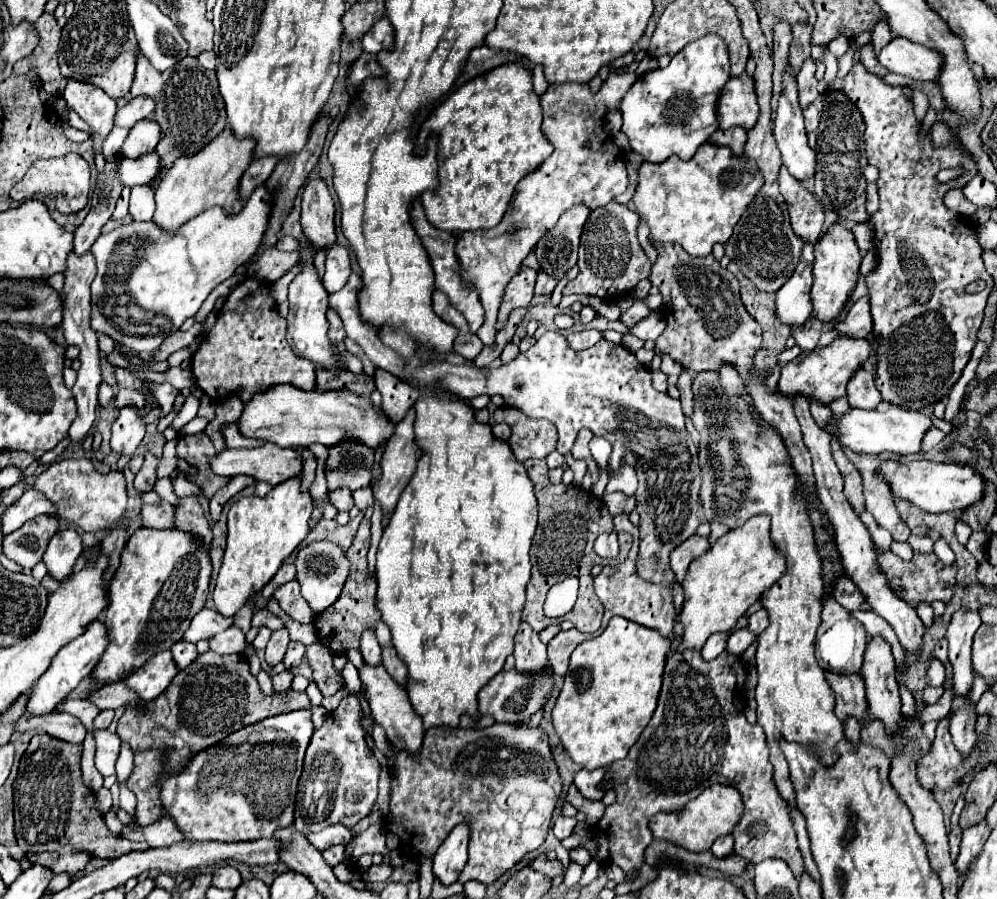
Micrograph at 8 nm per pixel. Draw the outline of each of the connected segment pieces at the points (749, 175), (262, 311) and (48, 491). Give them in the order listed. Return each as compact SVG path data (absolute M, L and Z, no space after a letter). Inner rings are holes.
M703 143L693 159L667 159L663 163L643 163L633 205L649 225L655 243L679 243L689 255L705 257L715 243L727 243L733 227L763 187L757 163L745 155L735 155L729 147Z
M257 279L243 281L227 297L217 323L191 357L191 371L195 375L195 383L205 393L223 393L231 387L231 391L237 389L243 405L255 393L267 391L273 385L291 383L303 391L315 391L317 385L315 365L307 363L307 359L295 357L285 339L285 323L271 295L271 283ZM247 289L255 289L255 294Z
M63 459L59 463L53 463L47 471L43 471L35 483L37 491L43 491L47 499L57 507L59 517L73 521L83 531L97 533L97 531L109 531L123 519L125 505L127 505L127 489L125 489L125 477L119 471L111 471L107 475L101 475L95 471L91 459Z

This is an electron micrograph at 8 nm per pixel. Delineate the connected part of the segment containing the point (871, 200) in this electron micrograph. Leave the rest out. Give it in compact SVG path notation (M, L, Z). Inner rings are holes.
M867 181L867 211L869 211L869 215L873 215L875 211L877 211L877 207L879 207L879 203L877 203L877 191L875 191L875 181Z

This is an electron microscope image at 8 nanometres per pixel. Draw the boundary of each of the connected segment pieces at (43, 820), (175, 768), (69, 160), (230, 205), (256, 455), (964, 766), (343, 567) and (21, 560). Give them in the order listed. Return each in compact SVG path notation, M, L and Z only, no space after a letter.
M35 735L27 747L27 751L21 757L19 773L13 783L13 797L15 797L15 837L17 845L21 849L29 849L29 845L47 843L47 841L59 841L61 845L71 845L75 851L87 851L91 857L99 859L113 859L117 855L139 851L141 847L135 843L135 849L131 849L127 839L113 837L111 831L105 825L103 815L95 809L95 793L83 783L81 779L81 745L75 743L63 743L51 735Z
M213 651L199 655L195 663L179 671L163 695L147 703L147 711L143 711L143 715L135 715L135 711L127 707L119 719L117 735L121 741L127 741L135 753L129 789L137 795L137 823L151 825L165 815L157 785L165 773L175 775L183 771L197 753L217 745L241 727L307 707L311 707L309 697L293 689L265 697L257 679L249 671L245 655L215 655Z
M65 155L61 159L39 159L35 161L25 177L11 189L13 201L25 201L35 195L57 195L57 211L77 213L87 205L89 193L89 165L79 155Z
M227 125L211 143L207 143L207 147L199 151L199 155L187 155L183 159L177 159L177 163L165 171L155 193L157 211L153 221L167 231L175 231L175 227L181 227L183 223L187 223L187 219L193 219L201 211L215 205L225 207L227 213L241 211L243 199L239 197L239 181L253 161L253 153L255 139L237 139Z
M265 443L263 447L257 449L225 449L213 459L213 471L221 477L233 477L233 475L251 475L257 481L267 481L271 485L279 485L291 477L301 475L303 471L303 457L295 449L283 449L277 447L275 443Z
M941 719L937 725L937 737L931 747L931 751L921 759L917 767L919 783L927 789L947 789L957 781L963 781L963 777L973 769L981 755L981 747L977 745L975 751L963 759L959 751L955 751L955 745L951 743L951 735L947 729L947 719Z
M313 541L307 547L297 551L295 567L297 567L297 581L301 585L303 597L309 603L309 607L319 615L321 611L325 611L327 607L331 607L337 601L337 597L347 581L351 563L341 545L331 543L331 541Z
M43 515L39 519L33 519L31 523L19 527L17 531L5 535L3 553L23 569L33 569L41 561L51 537L57 531L59 521L55 517Z

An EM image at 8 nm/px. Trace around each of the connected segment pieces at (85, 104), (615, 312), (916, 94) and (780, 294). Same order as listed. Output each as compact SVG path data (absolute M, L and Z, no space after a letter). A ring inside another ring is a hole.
M73 79L67 83L63 99L93 129L93 139L97 141L97 147L103 145L109 131L113 129L113 119L117 111L115 101L107 97L103 89Z
M589 297L589 301L591 301L591 307L593 307L599 315L603 315L603 317L607 317L607 319L611 319L611 321L615 321L615 319L621 317L621 309L619 309L617 303L605 303L605 301L597 299L597 297Z
M913 91L913 93L911 93L911 99L913 99L913 105L915 105L915 115L917 115L917 119L923 121L925 111L927 111L927 107L929 107L927 95L925 95L923 91Z
M799 263L793 277L775 293L775 317L787 327L801 327L813 313L811 265Z

